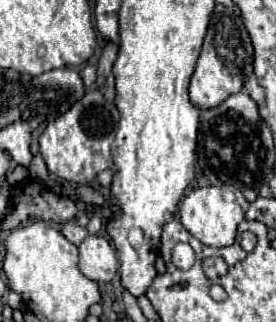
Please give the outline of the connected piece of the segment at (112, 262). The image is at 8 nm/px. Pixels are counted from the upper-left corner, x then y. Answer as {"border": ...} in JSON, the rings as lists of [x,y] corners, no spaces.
{"border":[[[88,235],[78,245],[78,267],[92,281],[112,281],[118,269],[118,259],[110,241],[100,235]]]}

